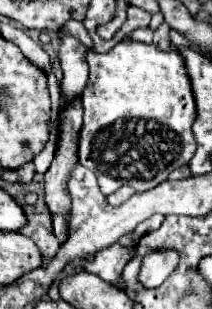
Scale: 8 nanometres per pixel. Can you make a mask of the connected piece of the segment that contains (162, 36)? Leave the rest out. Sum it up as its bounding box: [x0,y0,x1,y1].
[154,22,172,50]

